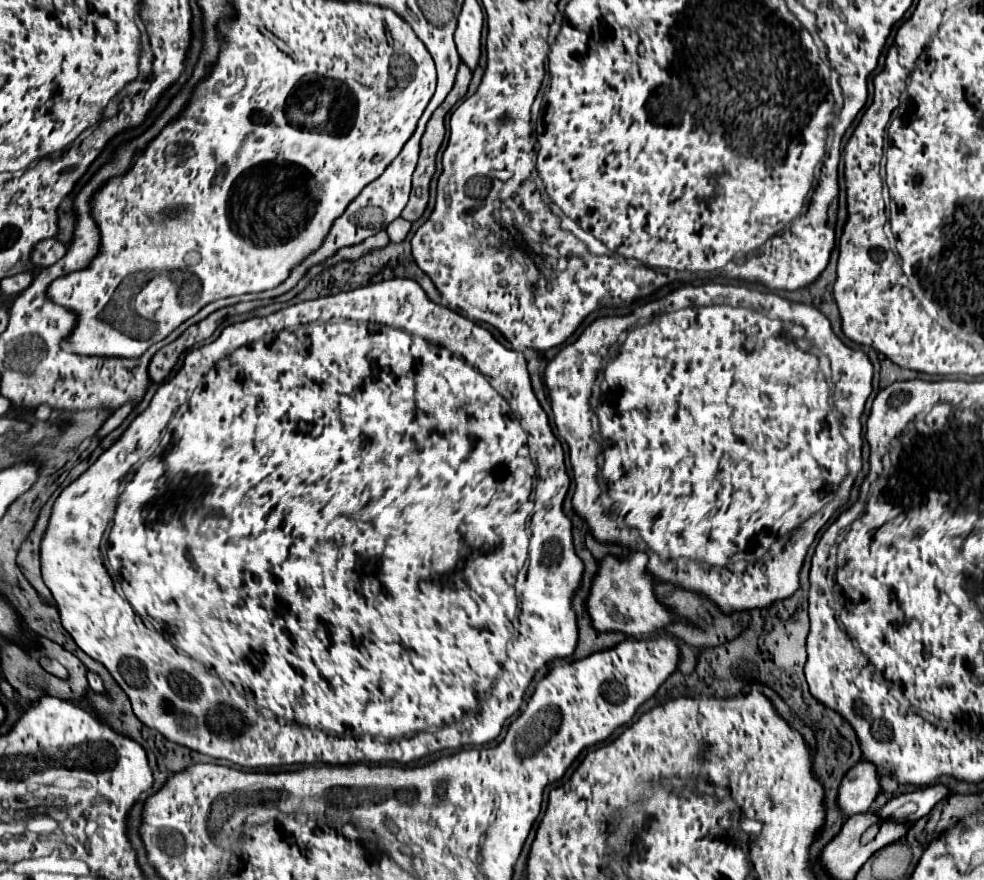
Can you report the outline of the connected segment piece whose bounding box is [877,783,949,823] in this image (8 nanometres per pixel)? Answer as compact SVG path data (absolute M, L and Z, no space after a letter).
M935 783L923 789L915 789L911 793L903 793L899 797L893 797L885 807L881 807L877 813L883 813L883 817L891 817L895 821L917 821L923 815L927 815L941 799L949 795L949 787Z

